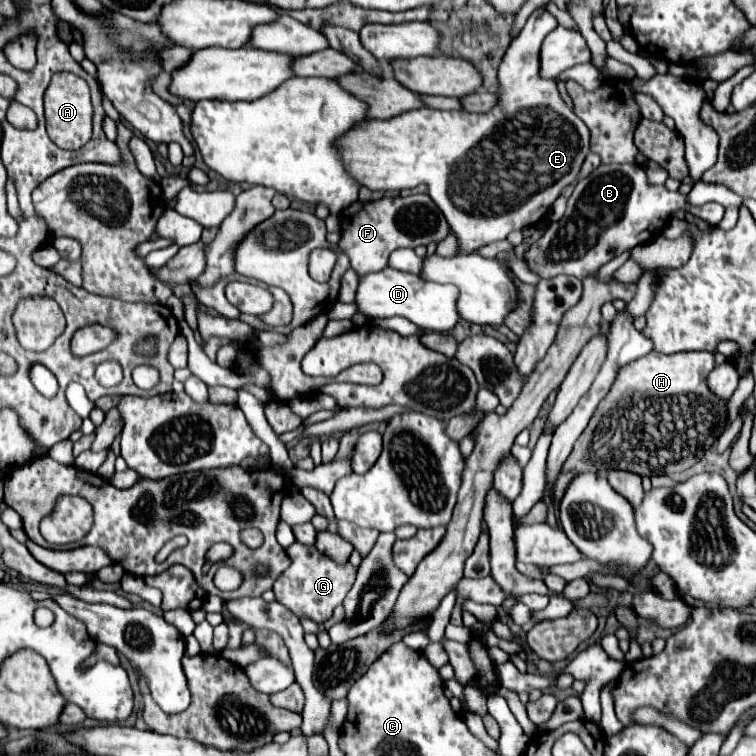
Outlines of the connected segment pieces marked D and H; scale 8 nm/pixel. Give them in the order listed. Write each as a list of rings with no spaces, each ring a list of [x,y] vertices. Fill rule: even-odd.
[[[386,267],[376,273],[368,273],[360,277],[356,303],[358,311],[370,319],[384,319],[384,317],[406,317],[416,323],[424,331],[450,331],[458,321],[458,295],[460,291],[454,285],[440,285],[422,279],[414,273],[404,273],[392,267]]]
[[[652,351],[624,365],[616,383],[598,405],[598,415],[590,419],[556,477],[554,507],[558,507],[566,487],[580,473],[606,475],[618,469],[640,477],[656,477],[690,469],[692,461],[728,427],[728,401],[712,393],[706,381],[712,367],[714,353],[708,351],[684,351],[674,355]],[[628,413],[632,417],[632,427],[622,431],[620,419],[626,421]]]

